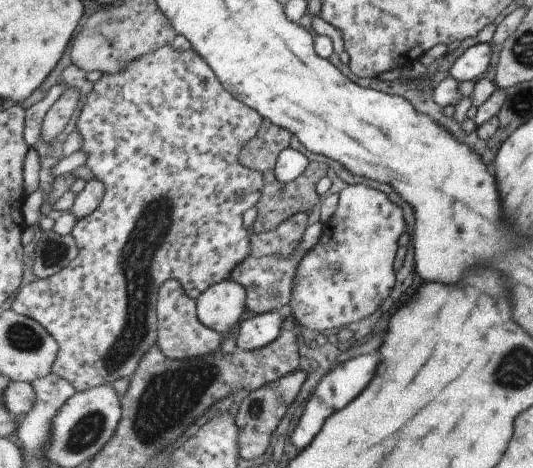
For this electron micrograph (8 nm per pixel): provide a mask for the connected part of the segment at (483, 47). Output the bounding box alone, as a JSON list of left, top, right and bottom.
[449,43,491,82]

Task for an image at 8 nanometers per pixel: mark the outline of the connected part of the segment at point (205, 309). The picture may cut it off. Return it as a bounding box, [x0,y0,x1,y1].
[196,278,249,336]

